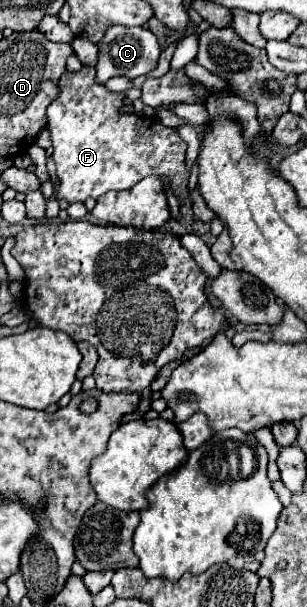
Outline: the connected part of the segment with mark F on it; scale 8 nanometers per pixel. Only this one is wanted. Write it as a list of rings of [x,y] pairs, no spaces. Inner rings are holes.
[[[83,66],[79,72],[65,72],[59,80],[59,96],[49,104],[49,132],[53,140],[53,160],[57,166],[59,176],[59,198],[73,202],[85,202],[87,198],[99,198],[109,190],[127,190],[133,188],[147,176],[169,178],[171,192],[179,202],[189,198],[189,170],[185,164],[187,144],[185,140],[173,130],[163,126],[157,120],[143,120],[131,114],[119,114],[121,98],[125,94],[113,94],[105,86],[93,82],[95,68]]]

